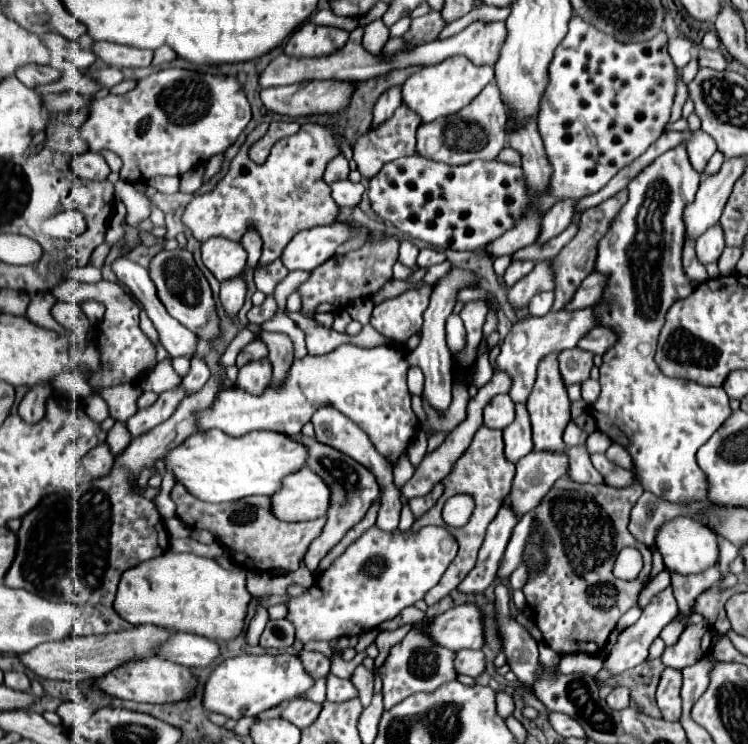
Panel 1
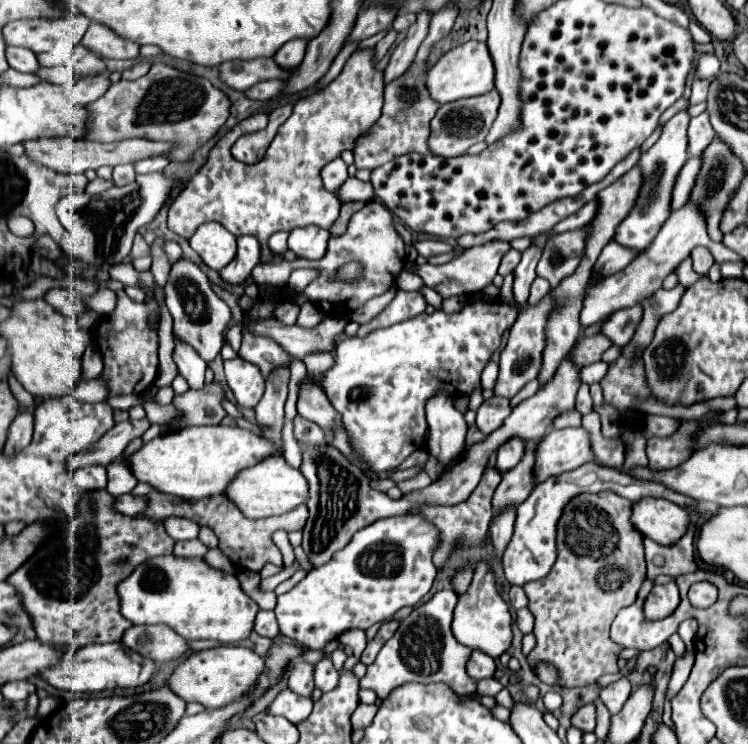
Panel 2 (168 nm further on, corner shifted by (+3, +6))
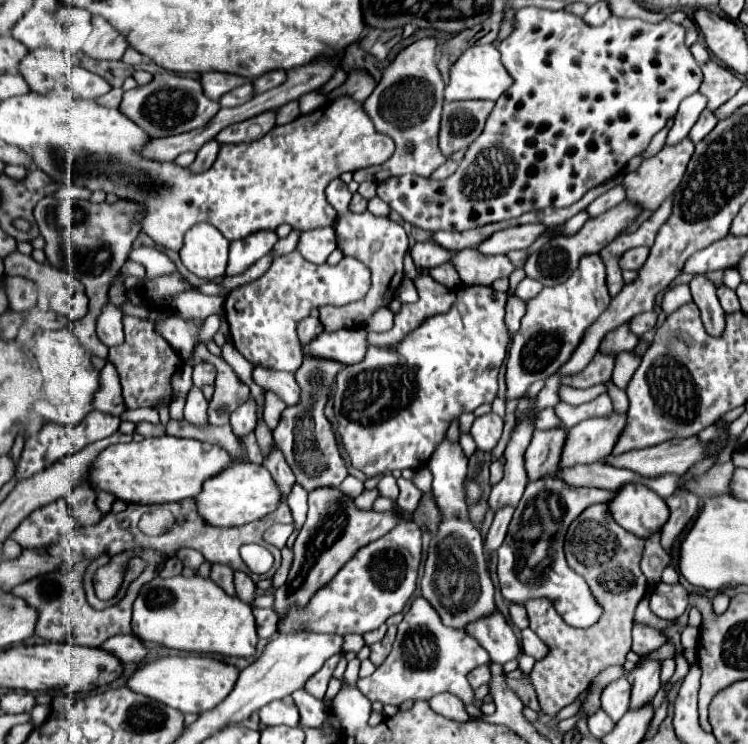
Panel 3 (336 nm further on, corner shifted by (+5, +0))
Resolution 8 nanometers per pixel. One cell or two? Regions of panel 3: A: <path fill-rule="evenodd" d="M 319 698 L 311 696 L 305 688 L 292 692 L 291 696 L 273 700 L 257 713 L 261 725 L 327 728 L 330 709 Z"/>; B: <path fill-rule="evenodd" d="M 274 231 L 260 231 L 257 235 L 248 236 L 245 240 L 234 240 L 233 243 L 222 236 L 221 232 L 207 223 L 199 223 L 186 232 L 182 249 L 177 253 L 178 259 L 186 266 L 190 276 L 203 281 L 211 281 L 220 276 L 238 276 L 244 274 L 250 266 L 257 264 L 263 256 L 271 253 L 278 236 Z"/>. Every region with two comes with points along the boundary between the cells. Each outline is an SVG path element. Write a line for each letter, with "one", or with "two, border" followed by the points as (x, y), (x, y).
A: two, border (291, 696), (299, 713), (300, 725)
B: two, border (230, 242), (228, 245), (228, 259), (224, 270), (225, 274)

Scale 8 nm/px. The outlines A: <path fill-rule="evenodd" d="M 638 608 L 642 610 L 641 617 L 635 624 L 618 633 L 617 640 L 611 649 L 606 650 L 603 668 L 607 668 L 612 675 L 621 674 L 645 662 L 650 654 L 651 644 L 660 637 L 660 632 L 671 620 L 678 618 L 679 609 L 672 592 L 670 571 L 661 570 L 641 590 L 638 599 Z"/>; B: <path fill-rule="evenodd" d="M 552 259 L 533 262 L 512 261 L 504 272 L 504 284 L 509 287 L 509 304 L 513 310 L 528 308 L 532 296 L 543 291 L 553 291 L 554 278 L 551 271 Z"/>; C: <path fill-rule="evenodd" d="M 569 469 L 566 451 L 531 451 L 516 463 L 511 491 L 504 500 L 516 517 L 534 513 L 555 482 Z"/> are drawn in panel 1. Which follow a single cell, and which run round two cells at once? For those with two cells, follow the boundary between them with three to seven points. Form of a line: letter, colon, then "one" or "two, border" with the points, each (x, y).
A: two, border (670, 585), (662, 589), (642, 611)
B: two, border (536, 263), (529, 273), (509, 287)
C: one

